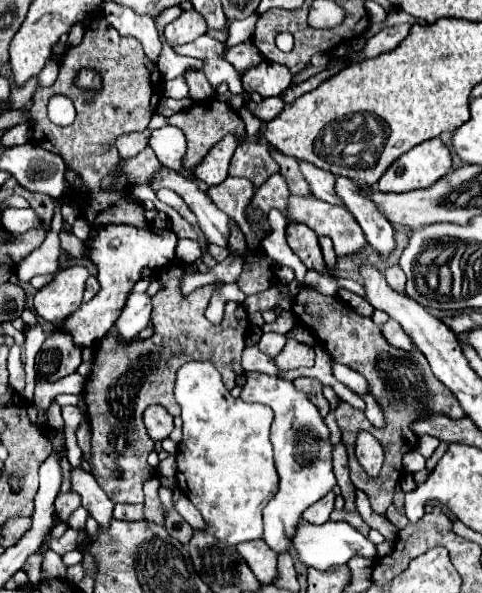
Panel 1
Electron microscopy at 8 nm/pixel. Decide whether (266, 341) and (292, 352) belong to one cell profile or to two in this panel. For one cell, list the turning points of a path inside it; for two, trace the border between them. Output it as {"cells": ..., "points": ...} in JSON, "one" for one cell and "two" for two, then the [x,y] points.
{"cells":"two","points":[[274,359],[283,350],[283,347],[285,346],[287,339]]}

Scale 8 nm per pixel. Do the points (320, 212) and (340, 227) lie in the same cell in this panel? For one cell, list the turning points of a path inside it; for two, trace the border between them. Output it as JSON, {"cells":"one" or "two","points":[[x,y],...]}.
{"cells":"one","points":[[329,223]]}

